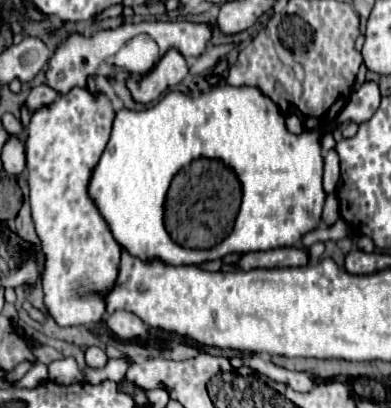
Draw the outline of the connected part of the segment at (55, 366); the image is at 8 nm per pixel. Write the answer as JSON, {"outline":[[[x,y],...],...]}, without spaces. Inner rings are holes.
{"outline":[[[59,359],[49,365],[49,379],[59,385],[73,385],[83,381],[83,373],[77,369],[75,359]]]}

